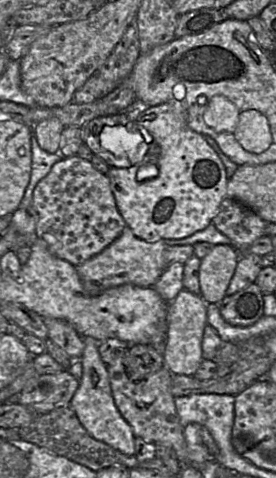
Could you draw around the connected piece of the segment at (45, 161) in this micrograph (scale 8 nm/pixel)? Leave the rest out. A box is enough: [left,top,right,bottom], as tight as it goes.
[19,134,64,207]

